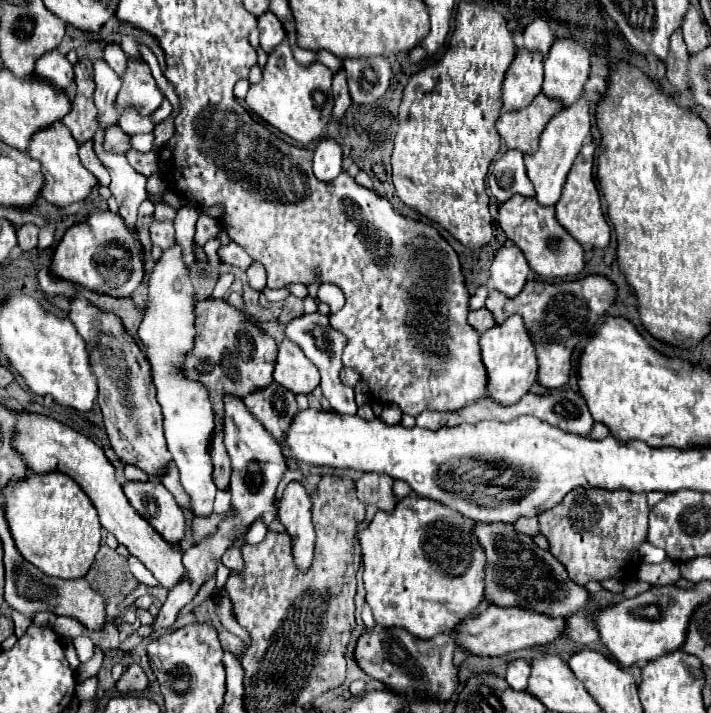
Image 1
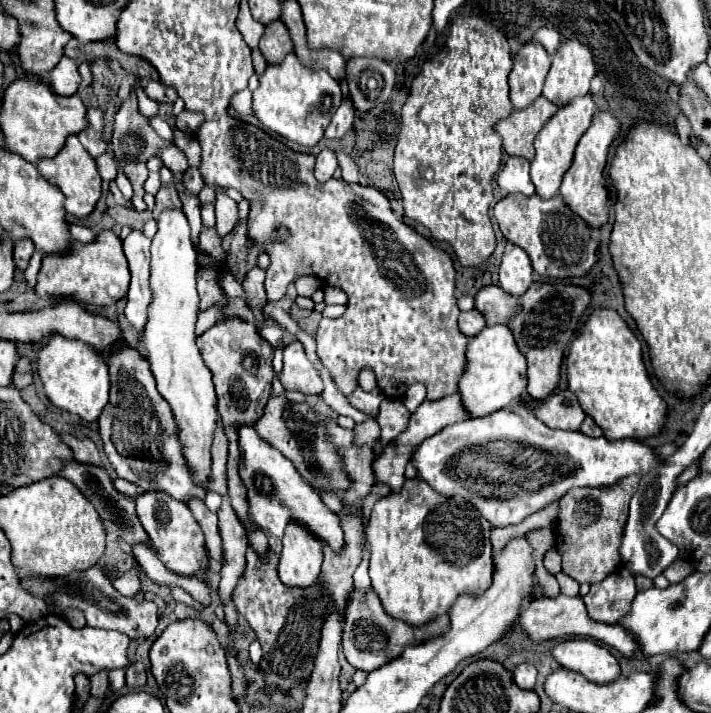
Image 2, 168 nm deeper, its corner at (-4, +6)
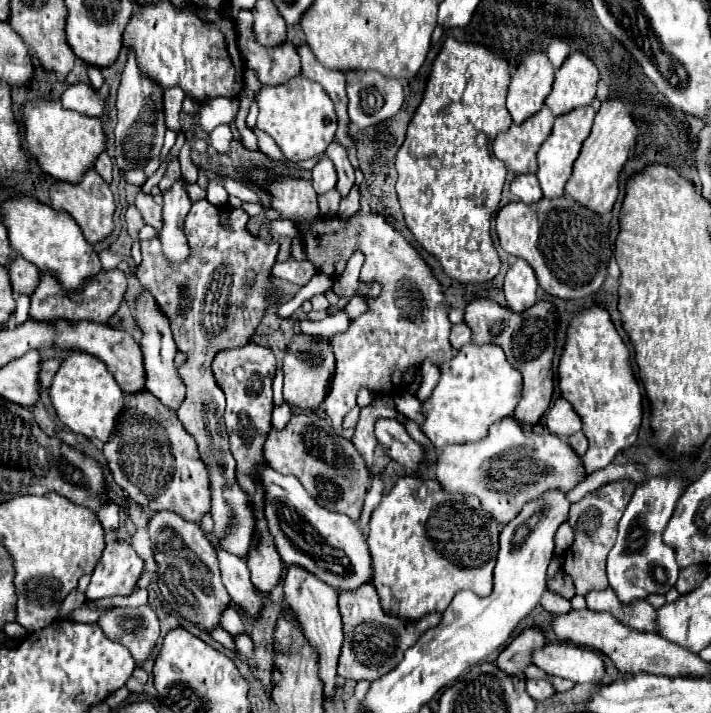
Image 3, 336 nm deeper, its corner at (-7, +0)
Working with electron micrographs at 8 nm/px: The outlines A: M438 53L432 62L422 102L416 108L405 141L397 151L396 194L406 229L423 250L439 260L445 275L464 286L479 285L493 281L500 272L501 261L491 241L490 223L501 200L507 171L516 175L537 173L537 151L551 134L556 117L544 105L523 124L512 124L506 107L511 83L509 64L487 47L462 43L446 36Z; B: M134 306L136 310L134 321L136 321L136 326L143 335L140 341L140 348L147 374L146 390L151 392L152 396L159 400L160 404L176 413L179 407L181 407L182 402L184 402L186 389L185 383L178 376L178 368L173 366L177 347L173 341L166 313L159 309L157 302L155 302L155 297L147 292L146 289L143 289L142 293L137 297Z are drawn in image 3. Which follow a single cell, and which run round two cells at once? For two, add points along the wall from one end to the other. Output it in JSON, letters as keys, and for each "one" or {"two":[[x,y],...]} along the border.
{"A":{"two":[[512,125],[505,131],[500,132],[490,143],[491,152],[507,170]]},"B":"one"}

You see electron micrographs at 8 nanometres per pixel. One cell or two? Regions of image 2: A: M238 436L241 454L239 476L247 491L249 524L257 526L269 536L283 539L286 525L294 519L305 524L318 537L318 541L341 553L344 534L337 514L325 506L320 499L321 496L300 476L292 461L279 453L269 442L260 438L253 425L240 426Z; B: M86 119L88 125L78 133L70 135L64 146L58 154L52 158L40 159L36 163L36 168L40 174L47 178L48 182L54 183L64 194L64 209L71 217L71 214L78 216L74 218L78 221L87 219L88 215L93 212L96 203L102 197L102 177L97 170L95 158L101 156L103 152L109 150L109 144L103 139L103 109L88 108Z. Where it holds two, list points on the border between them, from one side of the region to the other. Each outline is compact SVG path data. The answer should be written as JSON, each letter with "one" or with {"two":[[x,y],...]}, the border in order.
{"A":"one","B":{"two":[[77,135],[79,143],[94,158]]}}

